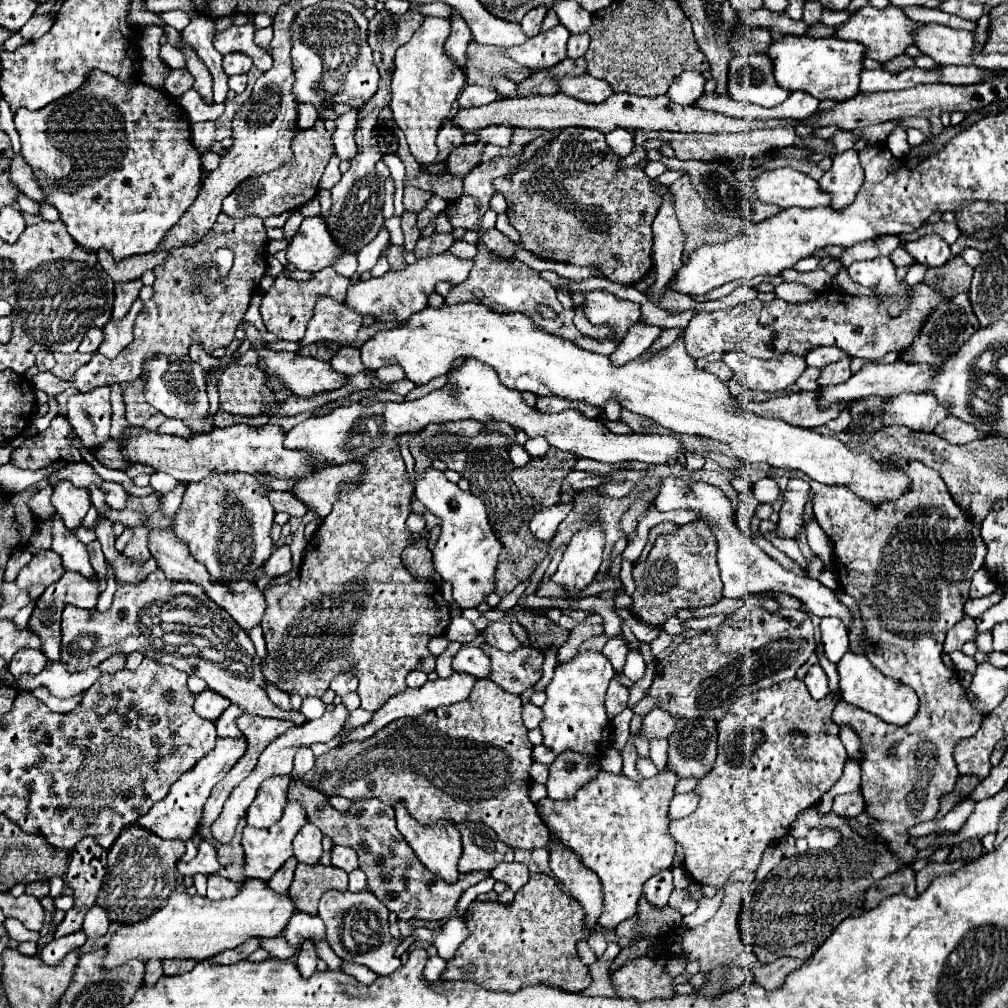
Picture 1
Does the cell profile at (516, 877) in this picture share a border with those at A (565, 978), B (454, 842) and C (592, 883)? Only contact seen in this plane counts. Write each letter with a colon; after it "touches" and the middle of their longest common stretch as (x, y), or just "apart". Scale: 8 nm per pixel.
A: touches (524, 884)
B: apart
C: apart

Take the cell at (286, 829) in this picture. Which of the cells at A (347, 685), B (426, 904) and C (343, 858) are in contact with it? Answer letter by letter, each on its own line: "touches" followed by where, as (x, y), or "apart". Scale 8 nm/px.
A: apart
B: touches (302, 806)
C: apart

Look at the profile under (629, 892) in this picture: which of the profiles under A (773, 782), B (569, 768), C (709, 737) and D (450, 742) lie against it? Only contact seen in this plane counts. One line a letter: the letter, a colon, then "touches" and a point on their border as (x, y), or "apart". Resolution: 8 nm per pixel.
A: touches (670, 833)
B: touches (575, 792)
C: touches (673, 771)
D: touches (543, 822)

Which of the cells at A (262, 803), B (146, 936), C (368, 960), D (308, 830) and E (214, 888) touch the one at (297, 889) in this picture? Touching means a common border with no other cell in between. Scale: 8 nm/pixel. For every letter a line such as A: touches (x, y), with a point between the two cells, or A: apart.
A: apart
B: touches (294, 901)
C: touches (324, 893)
D: touches (308, 863)
E: apart

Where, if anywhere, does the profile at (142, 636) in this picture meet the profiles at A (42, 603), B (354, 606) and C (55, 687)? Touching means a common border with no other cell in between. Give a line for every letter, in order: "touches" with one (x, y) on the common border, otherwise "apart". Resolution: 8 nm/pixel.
A: touches (60, 622)
B: touches (260, 670)
C: touches (75, 671)

